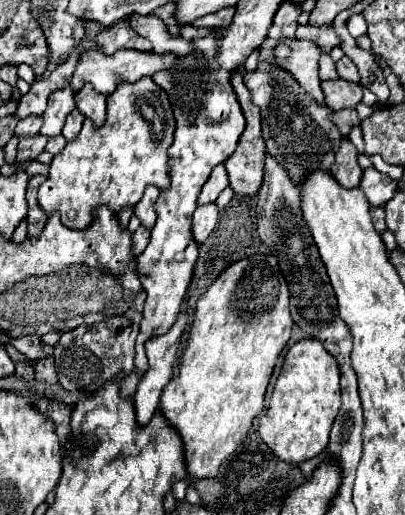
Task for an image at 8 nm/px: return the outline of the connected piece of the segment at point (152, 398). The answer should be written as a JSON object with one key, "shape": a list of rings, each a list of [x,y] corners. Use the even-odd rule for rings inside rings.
{"shape":[[[182,312],[176,320],[176,324],[166,332],[164,336],[154,336],[146,342],[146,354],[148,354],[148,372],[136,386],[134,394],[134,410],[138,424],[146,426],[154,412],[158,410],[160,394],[166,382],[172,378],[172,364],[176,360],[176,352],[182,348],[182,332],[188,324],[186,314]]]}

